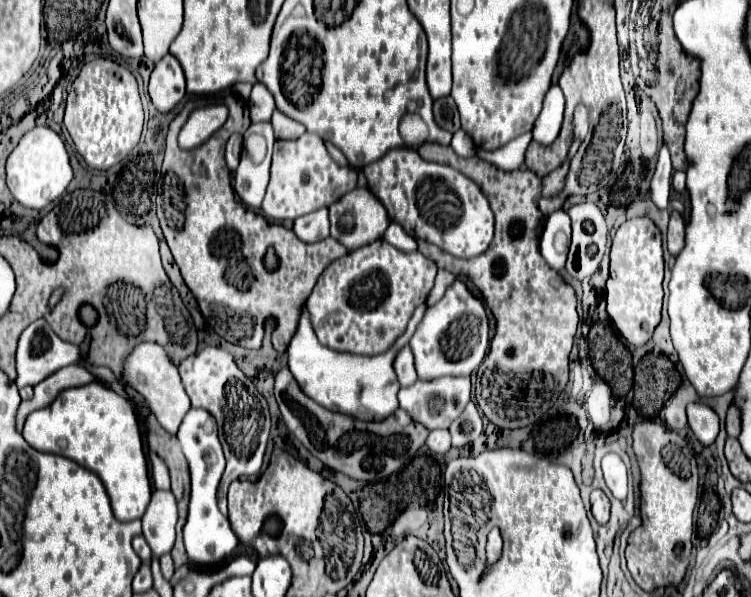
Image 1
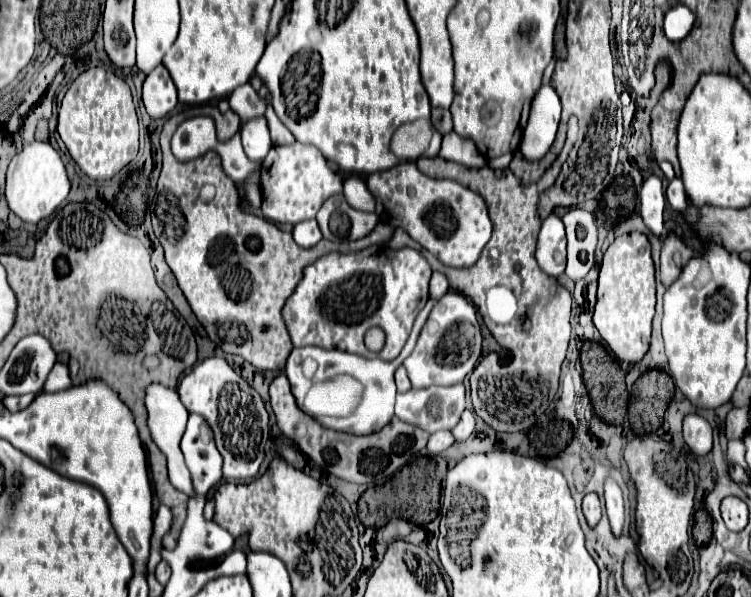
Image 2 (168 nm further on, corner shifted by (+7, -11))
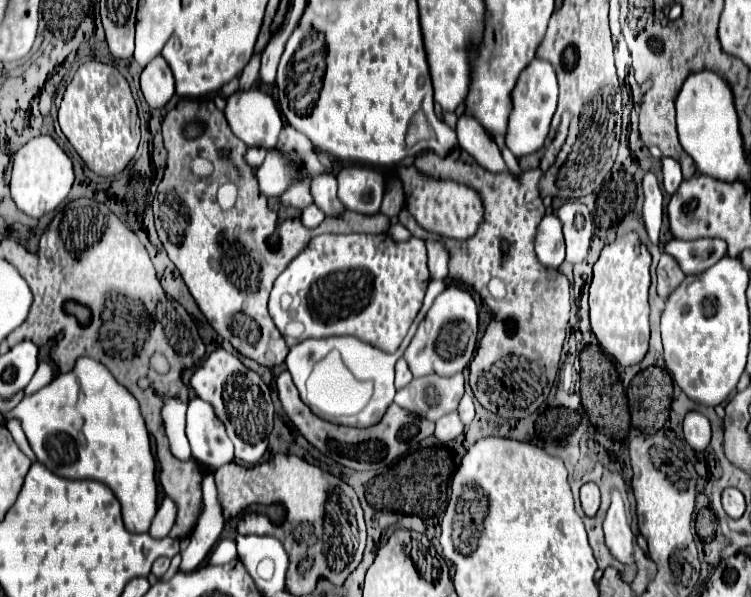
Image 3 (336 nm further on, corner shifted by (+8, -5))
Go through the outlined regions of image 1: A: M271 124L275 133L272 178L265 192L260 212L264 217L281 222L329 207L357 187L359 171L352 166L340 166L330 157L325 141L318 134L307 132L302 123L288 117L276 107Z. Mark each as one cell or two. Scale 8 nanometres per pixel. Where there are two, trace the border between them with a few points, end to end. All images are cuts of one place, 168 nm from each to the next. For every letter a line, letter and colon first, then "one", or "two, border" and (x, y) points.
A: two, border (306, 131), (296, 138), (275, 139)

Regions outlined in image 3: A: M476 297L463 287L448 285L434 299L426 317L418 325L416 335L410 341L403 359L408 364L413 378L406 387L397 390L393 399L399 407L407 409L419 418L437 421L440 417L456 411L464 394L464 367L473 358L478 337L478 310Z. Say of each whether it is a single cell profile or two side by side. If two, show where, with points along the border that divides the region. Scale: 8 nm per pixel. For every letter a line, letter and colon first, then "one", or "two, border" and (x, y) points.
A: two, border (459, 373), (456, 372), (450, 375), (430, 373), (413, 378)

